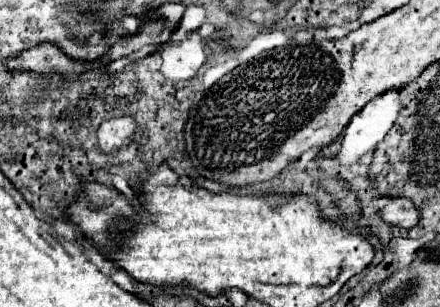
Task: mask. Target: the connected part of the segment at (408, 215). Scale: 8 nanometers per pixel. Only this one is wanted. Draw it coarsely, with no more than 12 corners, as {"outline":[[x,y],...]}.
{"outline":[[390,199],[378,215],[388,225],[414,227],[410,199]]}

